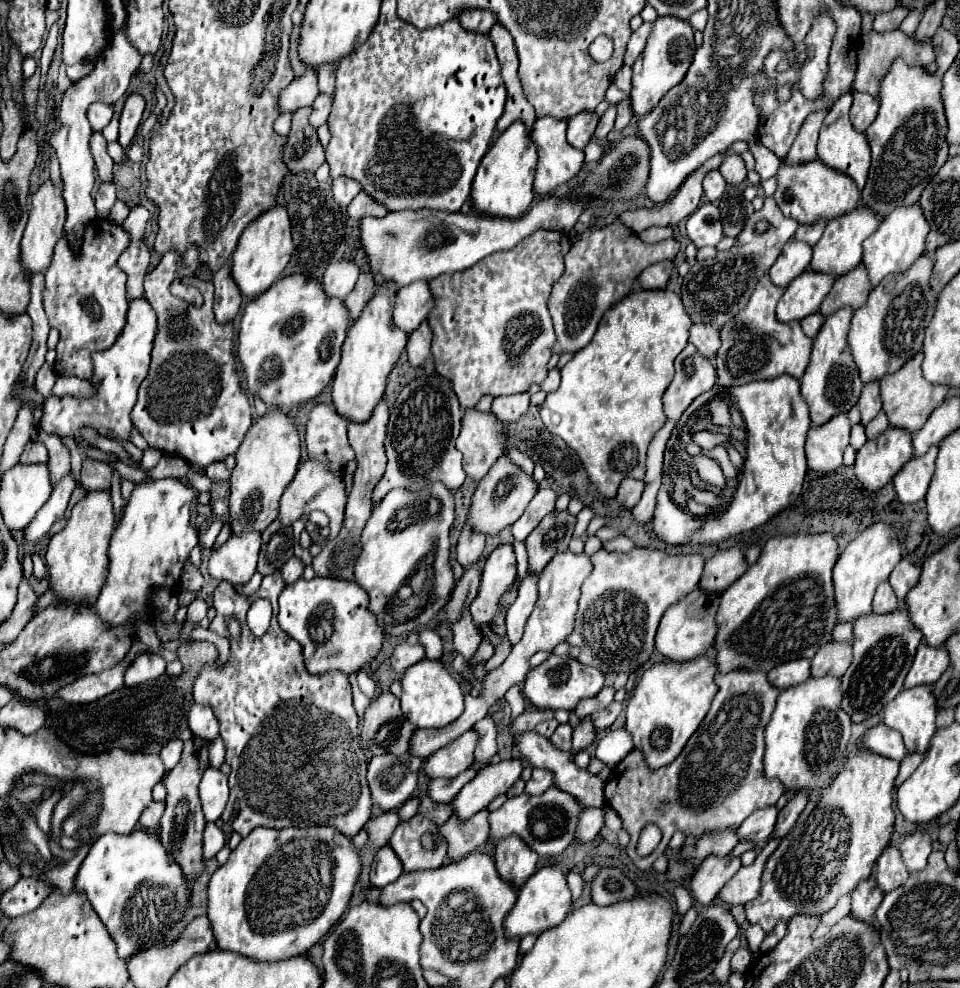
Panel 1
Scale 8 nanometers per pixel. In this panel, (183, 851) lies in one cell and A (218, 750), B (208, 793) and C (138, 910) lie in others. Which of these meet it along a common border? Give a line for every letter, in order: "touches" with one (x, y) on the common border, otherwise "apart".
A: touches (207, 754)
B: touches (199, 795)
C: touches (171, 860)

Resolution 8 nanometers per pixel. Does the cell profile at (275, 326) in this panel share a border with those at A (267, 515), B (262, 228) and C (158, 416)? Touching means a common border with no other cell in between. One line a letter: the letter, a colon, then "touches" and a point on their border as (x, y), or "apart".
A: touches (279, 410)
B: touches (267, 289)
C: touches (243, 383)

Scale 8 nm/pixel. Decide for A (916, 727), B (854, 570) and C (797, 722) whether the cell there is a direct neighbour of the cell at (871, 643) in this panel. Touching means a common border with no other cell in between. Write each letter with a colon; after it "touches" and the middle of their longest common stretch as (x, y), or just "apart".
A: touches (891, 699)
B: touches (862, 616)
C: touches (840, 702)

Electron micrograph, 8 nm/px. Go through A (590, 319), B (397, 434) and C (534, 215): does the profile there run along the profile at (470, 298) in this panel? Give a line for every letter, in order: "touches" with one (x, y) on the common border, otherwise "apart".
A: touches (550, 294)
B: touches (453, 389)
C: touches (501, 250)

